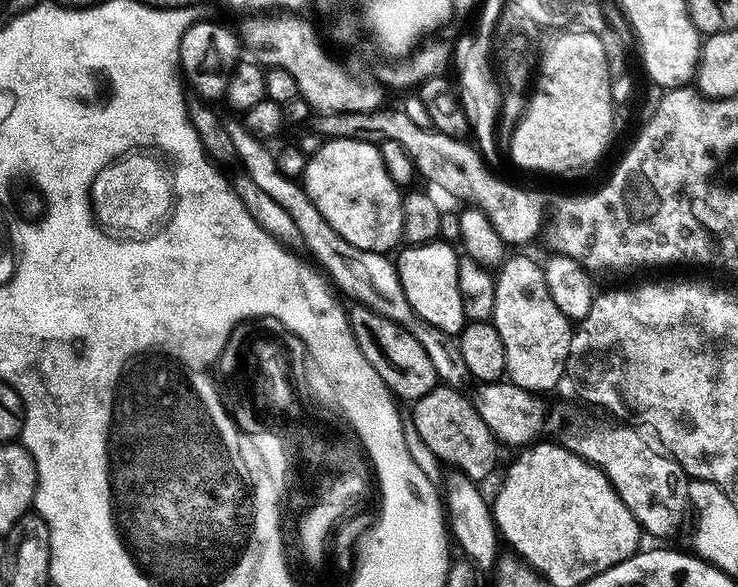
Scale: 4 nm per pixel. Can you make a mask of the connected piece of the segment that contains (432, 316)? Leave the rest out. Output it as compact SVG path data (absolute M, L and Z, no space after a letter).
M433 242L404 246L399 252L400 257L395 257L394 263L402 282L402 290L406 290L406 302L410 302L414 314L430 322L430 326L438 326L438 330L446 335L459 337L466 321L462 310L462 294L458 294L460 256L457 249L451 243Z

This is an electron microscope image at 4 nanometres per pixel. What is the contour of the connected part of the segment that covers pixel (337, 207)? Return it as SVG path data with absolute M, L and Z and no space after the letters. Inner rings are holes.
M350 138L325 139L321 148L308 157L302 183L318 214L322 214L322 218L326 218L326 222L330 222L330 226L334 226L334 230L338 230L338 234L342 234L342 238L350 242L350 246L358 246L358 250L388 254L392 247L395 249L401 243L404 196L401 185L395 184L390 174L386 174L386 166L377 145Z

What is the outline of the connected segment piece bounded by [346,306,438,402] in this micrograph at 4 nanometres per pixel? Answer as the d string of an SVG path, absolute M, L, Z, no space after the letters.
M356 306L353 309L346 316L346 322L352 328L352 338L358 342L360 354L366 358L366 362L374 366L374 370L382 378L385 389L393 397L401 396L407 402L415 402L430 394L430 390L437 387L438 377L418 338L414 338L414 334L410 334L390 318L372 312L369 308Z

